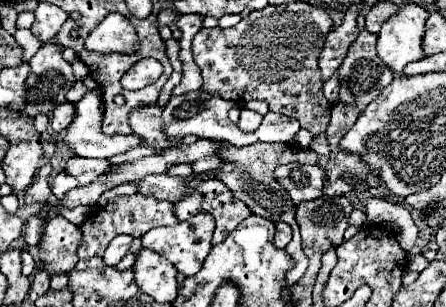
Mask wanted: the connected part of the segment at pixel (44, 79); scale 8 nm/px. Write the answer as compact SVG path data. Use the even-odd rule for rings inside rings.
M55 42L43 44L37 54L29 60L31 74L25 80L27 104L19 114L29 112L31 118L37 114L51 116L51 112L65 102L65 92L73 84L71 64L61 58L61 46Z

